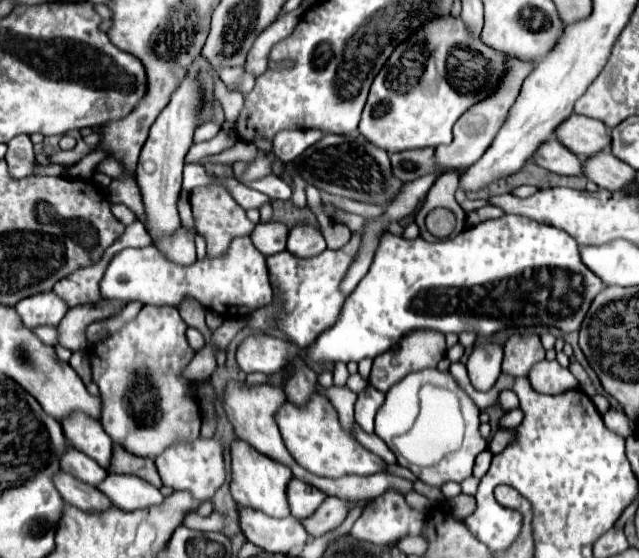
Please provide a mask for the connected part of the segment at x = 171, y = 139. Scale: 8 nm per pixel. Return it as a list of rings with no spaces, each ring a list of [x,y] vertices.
[[[192,65],[188,69],[188,75],[184,77],[184,83],[176,89],[170,103],[164,107],[164,111],[158,115],[150,129],[150,137],[142,147],[136,179],[142,189],[142,199],[146,205],[146,217],[150,225],[150,235],[162,237],[172,235],[180,227],[180,217],[176,209],[176,201],[180,195],[180,183],[182,183],[182,167],[184,167],[184,155],[188,153],[192,145],[192,135],[196,131],[196,117],[198,117],[198,105],[202,101],[202,91],[198,89],[198,67]]]

